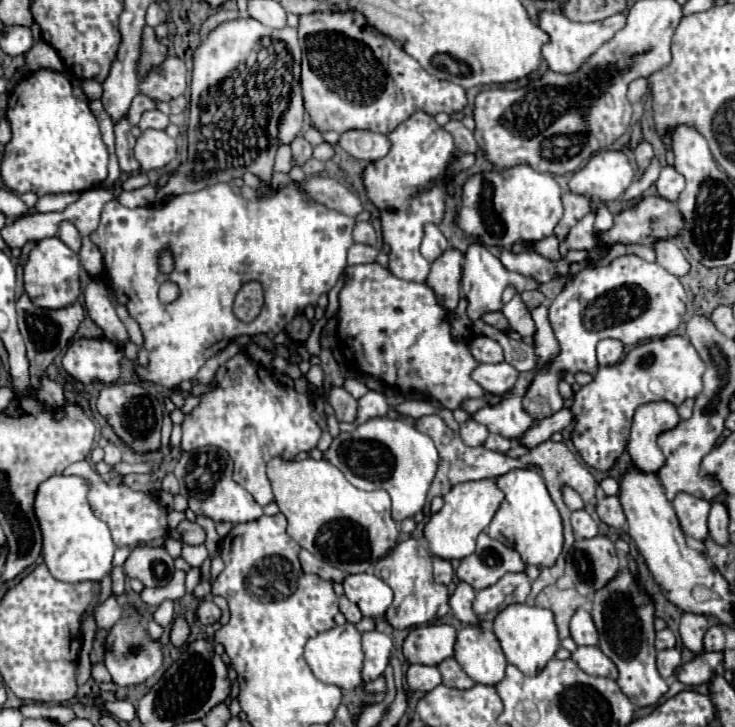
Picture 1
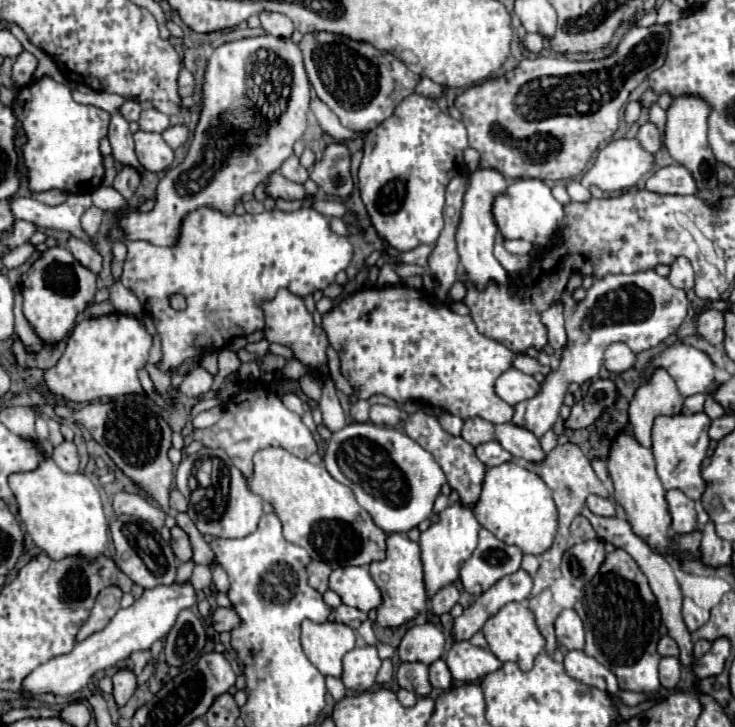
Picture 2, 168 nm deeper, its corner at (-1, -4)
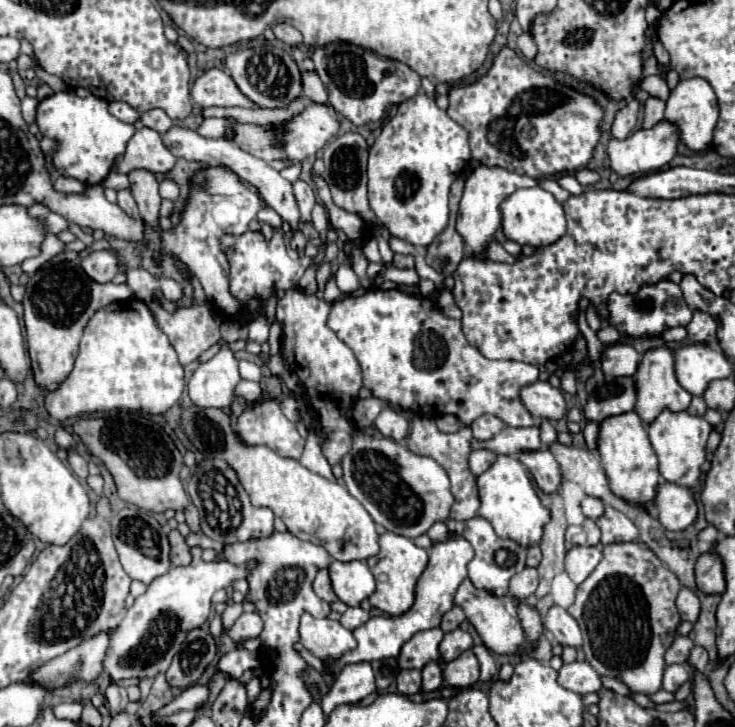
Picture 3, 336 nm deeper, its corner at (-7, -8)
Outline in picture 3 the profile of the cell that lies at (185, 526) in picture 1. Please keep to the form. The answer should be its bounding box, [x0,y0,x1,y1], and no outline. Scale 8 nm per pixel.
[170,530,190,566]

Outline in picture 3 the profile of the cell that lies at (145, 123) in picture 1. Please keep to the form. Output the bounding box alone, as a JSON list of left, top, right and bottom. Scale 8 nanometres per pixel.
[142,108,172,134]

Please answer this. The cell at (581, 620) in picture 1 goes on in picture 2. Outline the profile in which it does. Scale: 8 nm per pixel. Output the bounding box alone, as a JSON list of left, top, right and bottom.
[556,610,584,650]

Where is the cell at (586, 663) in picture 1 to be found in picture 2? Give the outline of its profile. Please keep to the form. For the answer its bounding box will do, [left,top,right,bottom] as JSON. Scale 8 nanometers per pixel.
[564,650,618,692]

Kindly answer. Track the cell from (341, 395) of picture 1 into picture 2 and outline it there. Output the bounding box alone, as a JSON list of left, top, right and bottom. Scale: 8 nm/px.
[350,400,368,422]

